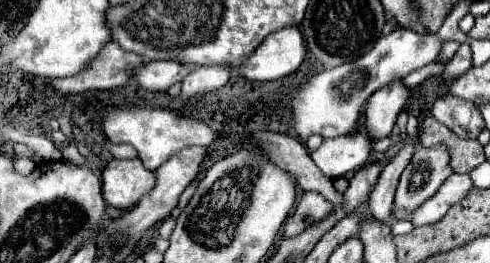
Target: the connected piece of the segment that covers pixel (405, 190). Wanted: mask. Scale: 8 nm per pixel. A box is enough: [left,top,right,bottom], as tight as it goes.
[393,147,453,219]

